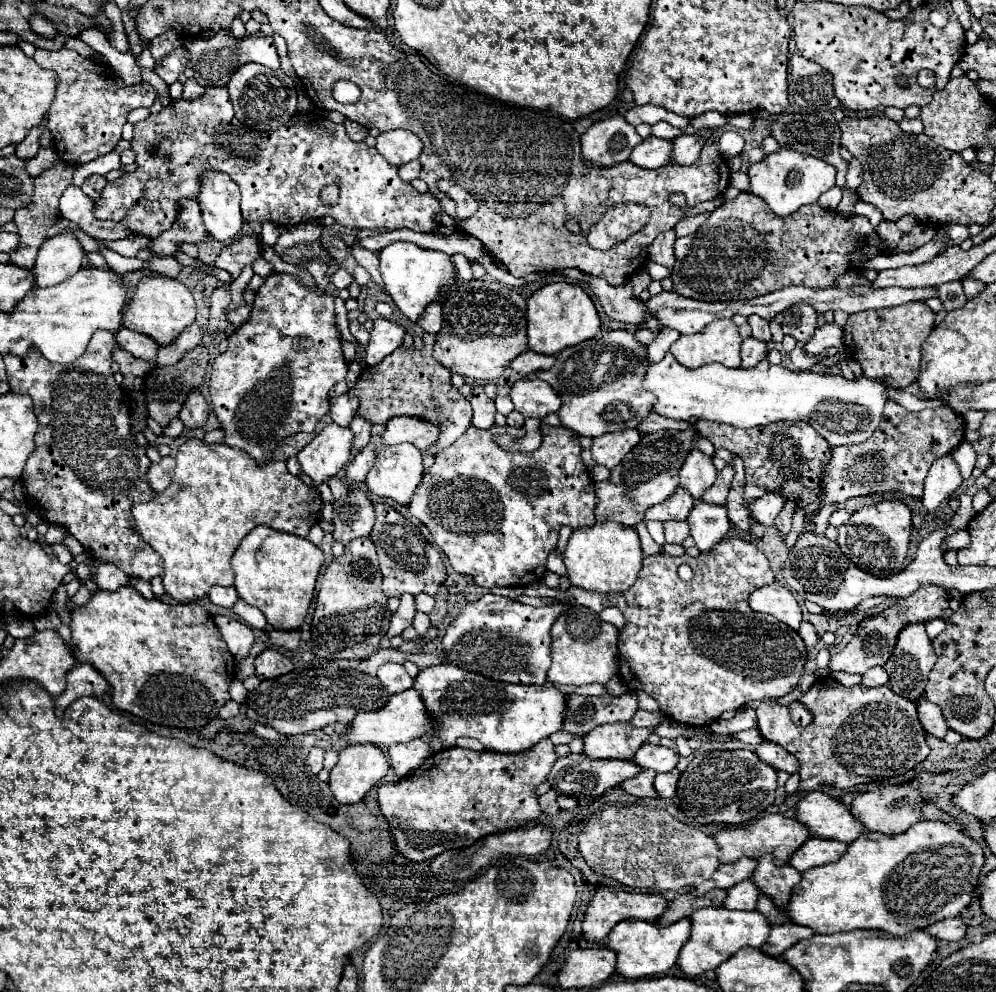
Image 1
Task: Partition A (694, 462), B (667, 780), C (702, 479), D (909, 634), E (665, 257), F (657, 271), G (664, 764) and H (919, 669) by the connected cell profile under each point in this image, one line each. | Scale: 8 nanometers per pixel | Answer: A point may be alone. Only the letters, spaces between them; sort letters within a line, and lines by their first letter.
A C
B
D H
E
F
G

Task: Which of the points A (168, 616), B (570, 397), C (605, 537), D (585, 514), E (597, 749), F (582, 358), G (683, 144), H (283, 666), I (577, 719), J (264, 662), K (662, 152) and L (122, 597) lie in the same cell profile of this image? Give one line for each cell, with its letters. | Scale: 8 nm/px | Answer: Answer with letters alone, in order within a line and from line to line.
A L
B F
C
D
E
G
H J
I
K

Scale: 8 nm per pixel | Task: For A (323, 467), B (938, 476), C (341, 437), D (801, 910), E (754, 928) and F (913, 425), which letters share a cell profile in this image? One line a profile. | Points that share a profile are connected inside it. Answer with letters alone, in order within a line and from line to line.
A C
B
D
E
F

